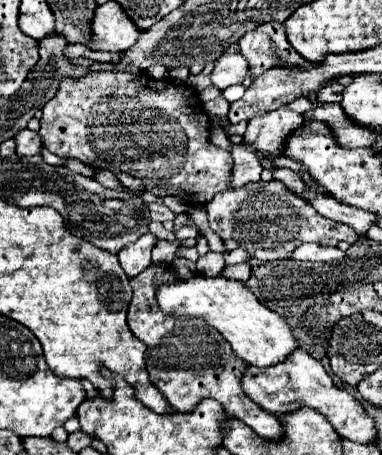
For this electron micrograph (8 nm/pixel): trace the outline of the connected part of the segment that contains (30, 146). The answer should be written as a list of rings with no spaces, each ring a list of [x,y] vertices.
[[[28,128],[24,132],[20,132],[20,136],[16,136],[16,144],[18,144],[16,152],[20,156],[36,156],[42,152],[42,140],[40,140],[38,132],[32,132]]]

